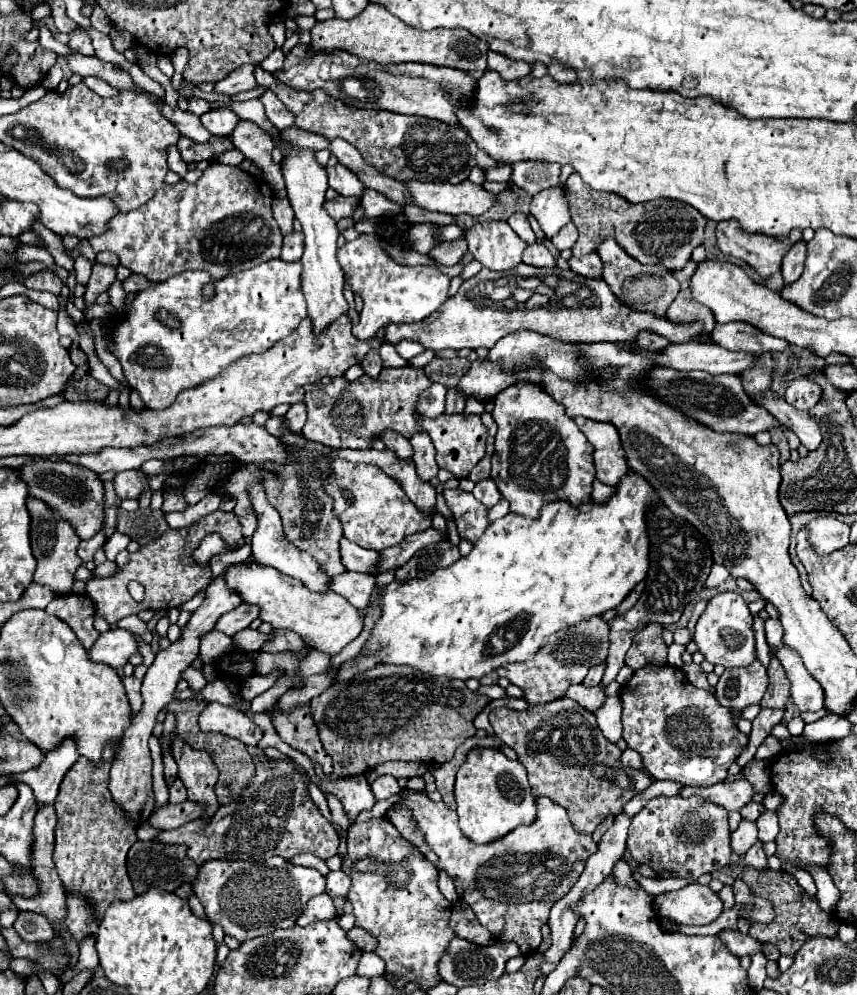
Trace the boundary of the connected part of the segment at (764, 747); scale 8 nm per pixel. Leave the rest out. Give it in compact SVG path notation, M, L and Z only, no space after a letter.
M768 735L768 737L764 739L764 743L758 747L758 751L756 751L754 759L756 759L756 761L766 761L766 759L774 757L774 755L776 755L776 753L780 753L780 751L782 751L780 739L776 739L776 737Z

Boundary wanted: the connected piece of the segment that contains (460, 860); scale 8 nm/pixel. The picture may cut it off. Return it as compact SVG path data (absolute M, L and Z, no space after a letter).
M408 791L406 799L400 803L406 803L412 809L426 843L440 857L438 869L454 879L460 899L472 907L478 921L498 941L516 943L522 949L522 955L538 949L542 941L540 927L548 923L552 905L570 891L570 885L578 881L586 859L596 851L592 835L578 833L572 827L566 809L548 797L538 799L534 823L520 825L490 845L476 845L464 837L458 827L456 811L450 811L442 801L430 801L426 793Z

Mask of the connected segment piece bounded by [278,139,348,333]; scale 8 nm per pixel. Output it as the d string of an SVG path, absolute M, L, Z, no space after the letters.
M280 139L278 147L284 153L282 173L284 173L284 181L286 181L288 199L290 199L290 205L292 205L296 219L300 221L302 233L304 233L304 255L300 259L302 293L308 303L308 317L314 321L314 331L320 333L326 325L330 325L332 321L336 321L340 315L344 315L348 311L348 303L342 295L344 273L336 259L336 251L338 251L336 239L338 239L340 231L336 227L336 221L324 209L324 201L326 201L324 195L330 185L328 185L326 169L322 165L318 165L312 149L304 149L304 147L292 145L282 139Z

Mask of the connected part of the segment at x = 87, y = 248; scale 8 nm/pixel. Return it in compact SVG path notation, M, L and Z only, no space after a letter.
M82 239L80 241L80 245L78 245L76 249L66 249L66 251L73 259L76 259L78 256L86 257L87 259L90 259L92 262L95 262L96 259L96 253L92 249L87 239Z

